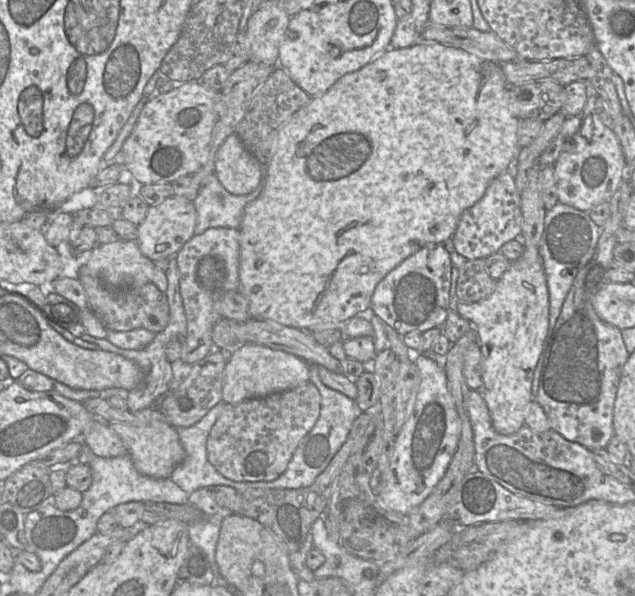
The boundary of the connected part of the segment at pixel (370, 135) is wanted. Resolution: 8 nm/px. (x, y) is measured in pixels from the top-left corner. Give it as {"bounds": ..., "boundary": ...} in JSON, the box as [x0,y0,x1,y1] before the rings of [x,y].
{"bounds":[239,41,520,332],"boundary":[[[417,41],[413,45],[404,48],[388,48],[382,54],[376,56],[372,61],[357,71],[347,73],[338,79],[325,93],[313,96],[312,100],[299,111],[297,111],[278,131],[271,148],[271,160],[265,167],[265,176],[262,191],[259,196],[248,203],[245,207],[240,232],[240,266],[239,266],[239,292],[247,299],[251,319],[270,320],[285,326],[312,332],[314,330],[326,330],[340,327],[345,321],[355,317],[358,313],[371,308],[371,299],[377,284],[395,267],[407,257],[411,256],[428,243],[442,244],[450,239],[457,227],[462,212],[474,205],[485,193],[487,186],[493,178],[511,168],[516,160],[520,147],[517,139],[517,119],[509,110],[509,85],[499,65],[501,62],[481,58],[463,49],[446,46],[437,41]]]}

